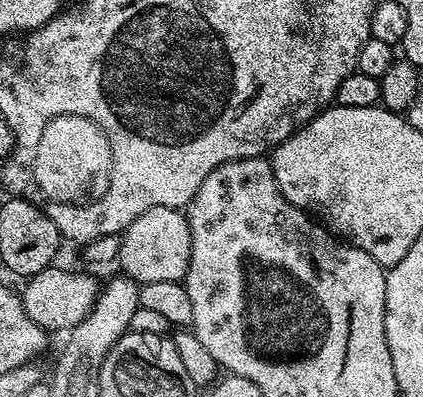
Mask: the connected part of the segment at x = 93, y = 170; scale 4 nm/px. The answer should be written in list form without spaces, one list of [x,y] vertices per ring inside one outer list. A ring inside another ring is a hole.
[[[82,116],[54,117],[41,133],[36,148],[33,175],[47,201],[79,205],[94,201],[110,183],[111,148],[102,129]]]

